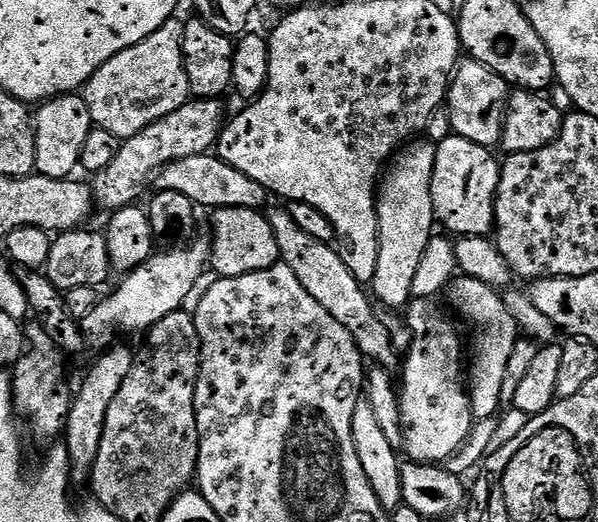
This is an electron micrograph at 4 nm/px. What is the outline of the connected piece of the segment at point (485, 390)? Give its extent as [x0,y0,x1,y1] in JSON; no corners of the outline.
[448,276,519,419]

